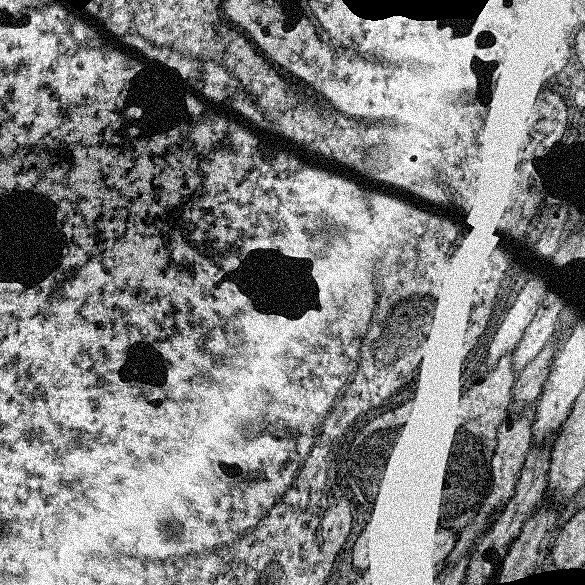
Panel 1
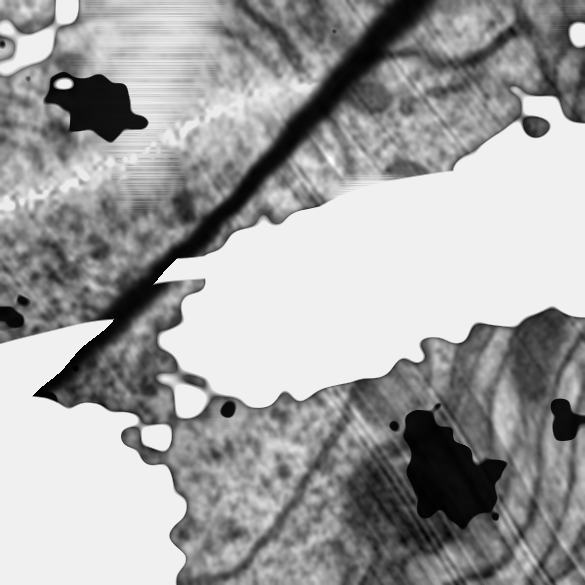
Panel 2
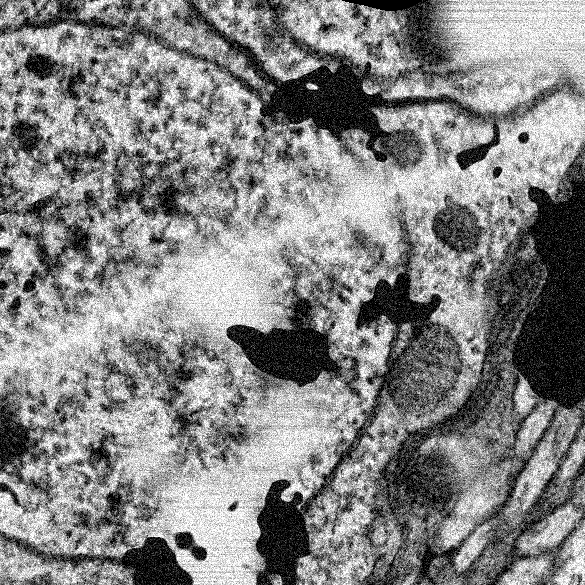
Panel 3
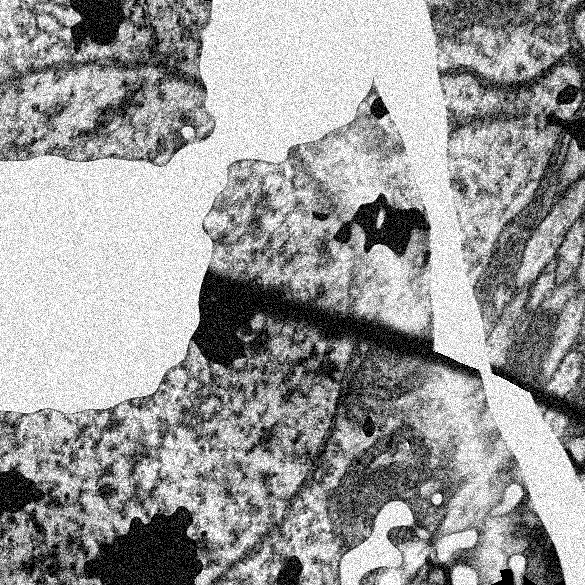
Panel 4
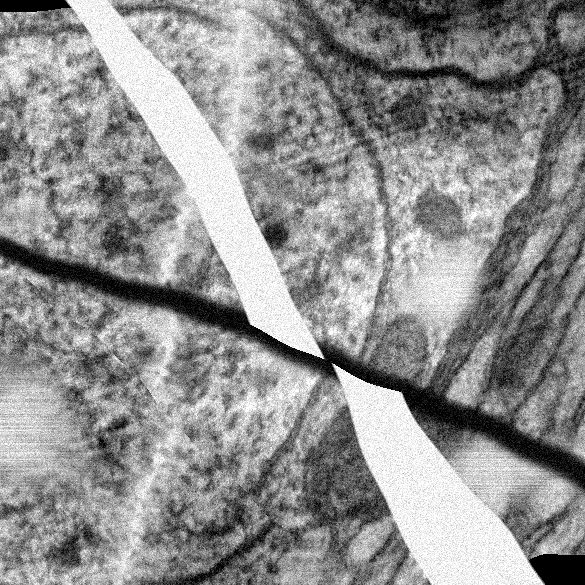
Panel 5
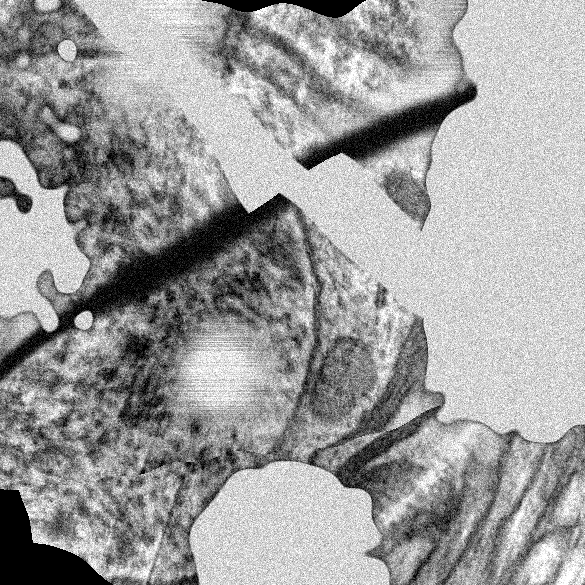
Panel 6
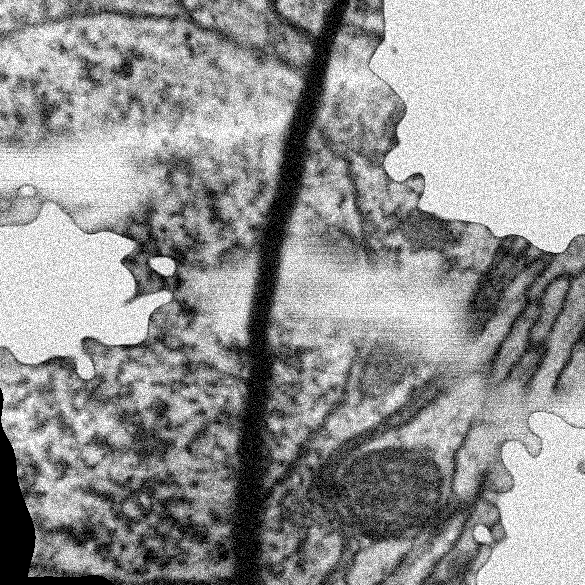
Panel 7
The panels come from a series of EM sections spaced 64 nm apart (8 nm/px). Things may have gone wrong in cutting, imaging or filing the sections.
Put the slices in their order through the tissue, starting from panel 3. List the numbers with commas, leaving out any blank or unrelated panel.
3, 2, 4, 5, 6, 7, 1

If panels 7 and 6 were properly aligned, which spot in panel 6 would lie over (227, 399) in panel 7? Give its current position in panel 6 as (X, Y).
(127, 402)

